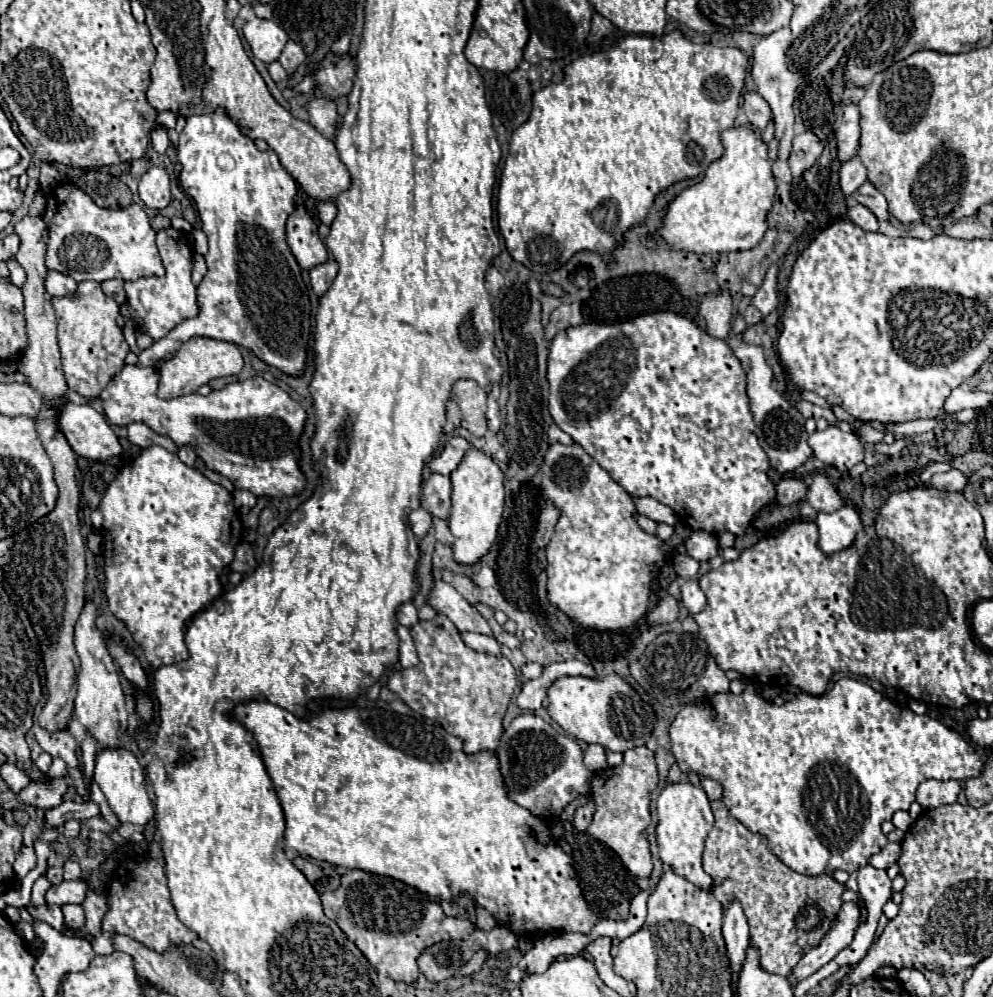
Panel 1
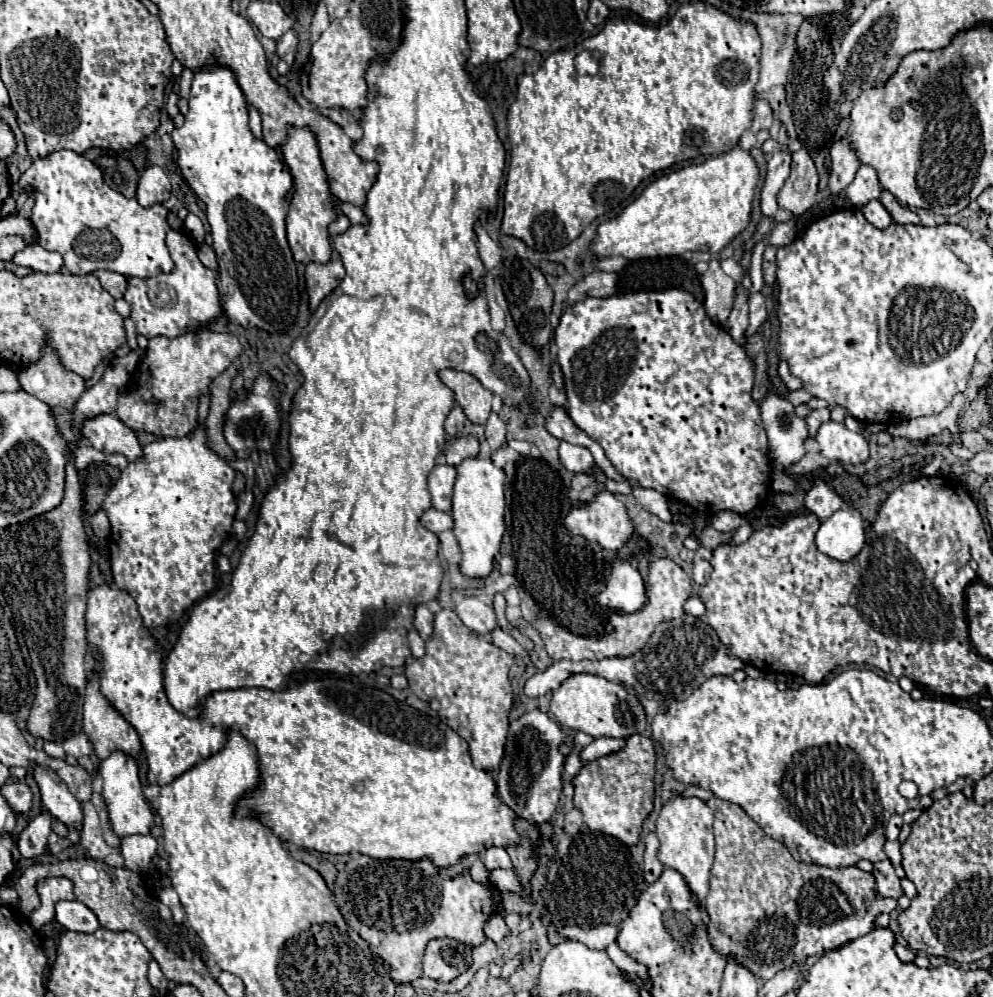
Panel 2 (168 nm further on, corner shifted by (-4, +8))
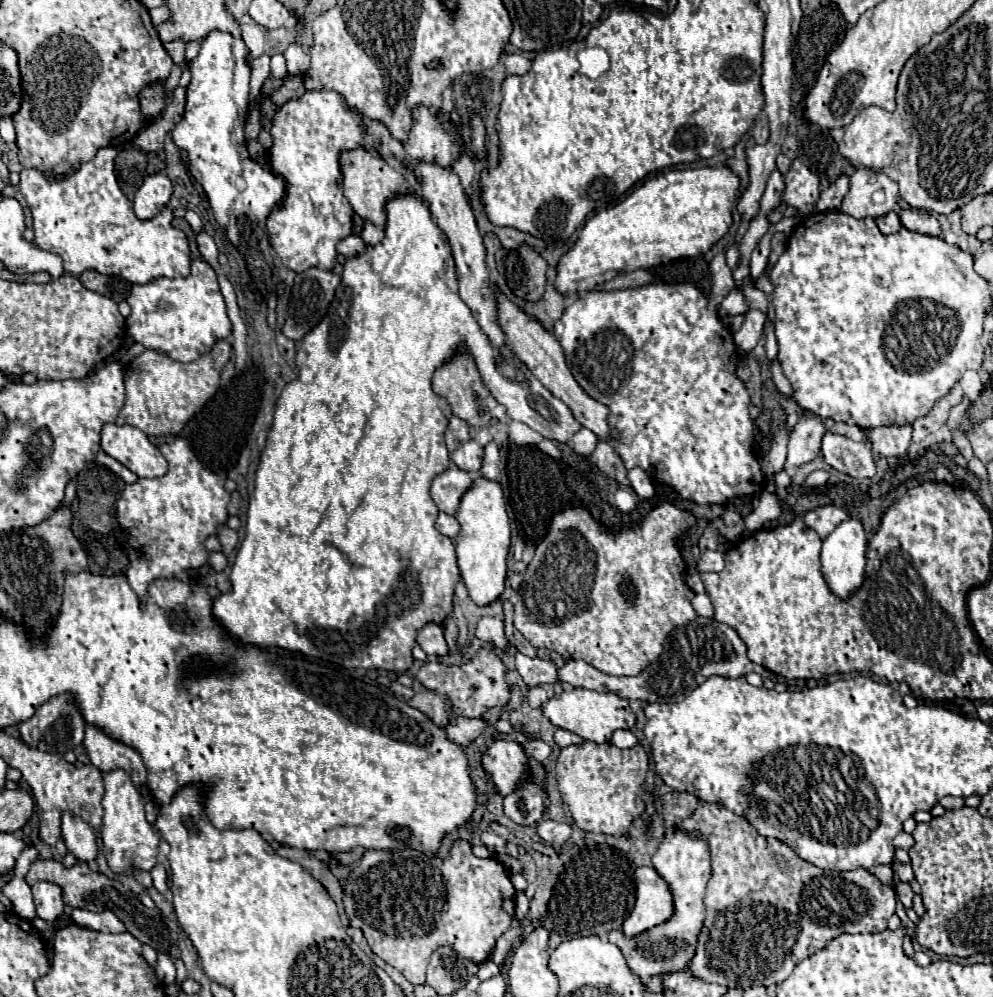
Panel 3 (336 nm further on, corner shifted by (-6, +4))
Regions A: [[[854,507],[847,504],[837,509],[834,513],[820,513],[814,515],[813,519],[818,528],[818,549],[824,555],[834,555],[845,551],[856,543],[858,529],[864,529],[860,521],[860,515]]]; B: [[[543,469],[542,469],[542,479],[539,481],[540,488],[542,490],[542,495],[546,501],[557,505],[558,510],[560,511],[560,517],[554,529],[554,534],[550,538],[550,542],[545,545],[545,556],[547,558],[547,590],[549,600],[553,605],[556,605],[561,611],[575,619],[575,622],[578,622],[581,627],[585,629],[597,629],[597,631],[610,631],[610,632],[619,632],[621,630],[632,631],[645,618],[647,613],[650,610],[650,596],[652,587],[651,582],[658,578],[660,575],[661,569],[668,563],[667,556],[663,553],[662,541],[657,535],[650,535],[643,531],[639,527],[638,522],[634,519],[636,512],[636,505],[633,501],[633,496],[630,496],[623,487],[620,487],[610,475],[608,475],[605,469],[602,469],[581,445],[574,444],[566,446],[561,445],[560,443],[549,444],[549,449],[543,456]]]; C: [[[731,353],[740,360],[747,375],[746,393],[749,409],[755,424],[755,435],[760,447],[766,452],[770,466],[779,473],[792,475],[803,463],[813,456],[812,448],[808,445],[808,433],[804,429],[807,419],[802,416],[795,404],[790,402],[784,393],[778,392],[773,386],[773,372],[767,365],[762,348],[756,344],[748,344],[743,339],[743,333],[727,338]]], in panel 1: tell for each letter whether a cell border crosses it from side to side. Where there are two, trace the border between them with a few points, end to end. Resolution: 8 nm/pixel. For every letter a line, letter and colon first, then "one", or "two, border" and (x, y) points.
A: one
B: one
C: one

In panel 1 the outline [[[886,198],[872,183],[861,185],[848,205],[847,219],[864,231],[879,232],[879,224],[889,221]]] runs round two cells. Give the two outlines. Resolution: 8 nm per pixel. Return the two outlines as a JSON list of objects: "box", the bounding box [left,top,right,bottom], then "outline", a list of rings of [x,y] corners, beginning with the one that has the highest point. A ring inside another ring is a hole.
[{"box":[852,182,890,222],"outline":[[[866,182],[866,184],[861,185],[861,188],[858,188],[858,191],[853,193],[852,201],[868,207],[876,215],[878,222],[890,220],[886,198],[872,183]]]},{"box":[847,201,880,232],"outline":[[[850,201],[847,219],[853,221],[855,225],[864,229],[864,231],[879,232],[880,222],[878,222],[878,218],[868,207],[864,207],[861,203]]]}]

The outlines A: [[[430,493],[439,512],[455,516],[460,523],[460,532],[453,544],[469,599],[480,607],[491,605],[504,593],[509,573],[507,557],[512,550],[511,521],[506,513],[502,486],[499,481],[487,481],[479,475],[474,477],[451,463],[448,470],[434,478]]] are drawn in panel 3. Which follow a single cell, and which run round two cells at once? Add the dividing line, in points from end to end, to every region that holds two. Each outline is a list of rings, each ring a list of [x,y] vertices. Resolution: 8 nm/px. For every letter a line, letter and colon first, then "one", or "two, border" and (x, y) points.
A: two, border (474, 477), (472, 484), (461, 497), (455, 515)

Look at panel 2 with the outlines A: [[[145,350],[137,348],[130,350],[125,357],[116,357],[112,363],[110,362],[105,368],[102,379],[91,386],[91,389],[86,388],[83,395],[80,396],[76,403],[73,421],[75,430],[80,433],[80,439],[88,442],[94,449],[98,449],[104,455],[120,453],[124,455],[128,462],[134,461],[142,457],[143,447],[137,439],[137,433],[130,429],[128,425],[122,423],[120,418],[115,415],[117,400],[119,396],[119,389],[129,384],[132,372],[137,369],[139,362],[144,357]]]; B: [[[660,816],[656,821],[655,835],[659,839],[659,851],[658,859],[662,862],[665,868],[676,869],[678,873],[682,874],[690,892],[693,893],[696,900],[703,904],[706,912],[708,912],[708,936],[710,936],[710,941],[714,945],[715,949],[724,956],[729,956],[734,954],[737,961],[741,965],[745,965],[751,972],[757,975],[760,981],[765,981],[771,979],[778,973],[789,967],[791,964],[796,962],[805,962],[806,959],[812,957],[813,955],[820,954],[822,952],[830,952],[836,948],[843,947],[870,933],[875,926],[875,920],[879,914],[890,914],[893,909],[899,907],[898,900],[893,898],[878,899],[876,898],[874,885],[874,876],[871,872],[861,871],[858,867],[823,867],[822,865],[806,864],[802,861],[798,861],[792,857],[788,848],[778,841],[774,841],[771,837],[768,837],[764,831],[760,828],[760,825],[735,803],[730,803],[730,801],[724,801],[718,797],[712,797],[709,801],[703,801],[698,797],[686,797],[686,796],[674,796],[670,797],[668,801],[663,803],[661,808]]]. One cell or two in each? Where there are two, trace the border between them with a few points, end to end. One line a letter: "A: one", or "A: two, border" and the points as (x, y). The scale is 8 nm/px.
A: two, border (114, 414), (102, 412), (95, 416), (87, 417), (81, 423), (79, 432)
B: two, border (707, 802), (714, 812), (712, 824), (714, 856), (704, 903)

